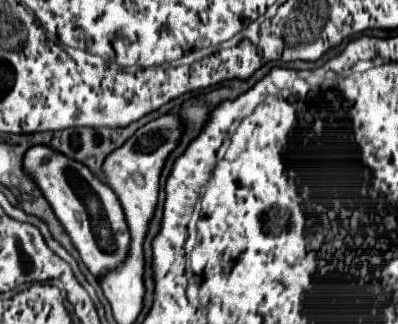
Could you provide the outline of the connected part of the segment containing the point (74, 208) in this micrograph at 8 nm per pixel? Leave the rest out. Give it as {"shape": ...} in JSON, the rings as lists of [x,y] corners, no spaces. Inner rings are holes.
{"shape":[[[36,144],[30,146],[24,154],[24,172],[36,182],[44,198],[50,202],[58,220],[70,234],[72,244],[80,252],[84,264],[96,278],[124,260],[130,244],[130,234],[124,222],[122,206],[116,194],[104,182],[100,182],[86,164],[68,158],[52,146]]]}

